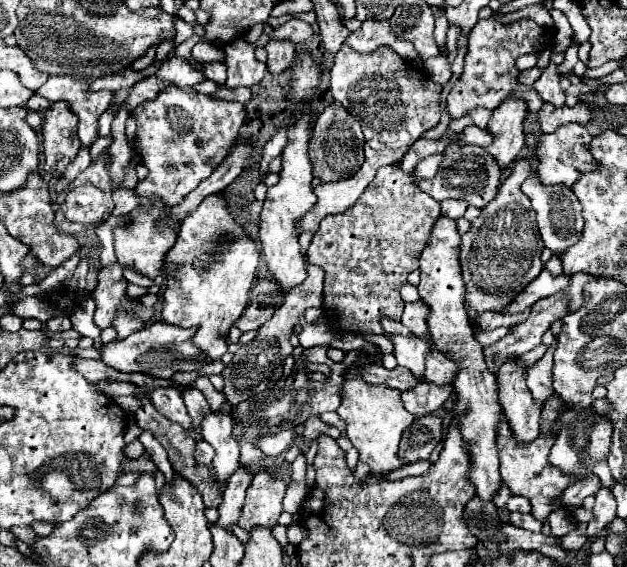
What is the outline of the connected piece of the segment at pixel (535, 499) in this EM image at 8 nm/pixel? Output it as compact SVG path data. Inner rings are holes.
M500 415L500 421L498 421L496 429L498 429L496 447L498 447L498 455L500 455L500 475L502 475L502 479L508 483L512 495L522 495L522 497L526 497L530 501L530 505L532 505L530 515L534 519L538 519L540 523L546 523L548 515L552 511L562 509L560 497L566 491L566 487L570 487L574 483L574 477L570 473L564 473L562 469L548 463L550 447L554 445L562 425L558 421L554 421L552 427L548 429L548 433L546 435L540 433L540 437L536 437L532 443L520 443L514 437L514 433L512 433L512 429L510 429L504 415Z

